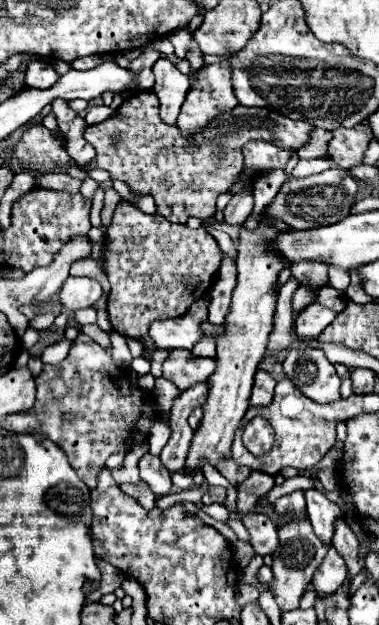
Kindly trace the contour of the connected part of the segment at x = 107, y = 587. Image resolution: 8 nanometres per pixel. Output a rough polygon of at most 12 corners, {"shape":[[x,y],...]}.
{"shape":[[98,559],[102,571],[98,589],[86,593],[88,601],[116,591],[122,585],[122,575],[108,561]]}

